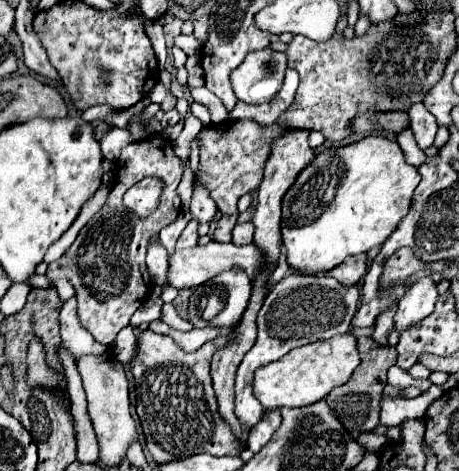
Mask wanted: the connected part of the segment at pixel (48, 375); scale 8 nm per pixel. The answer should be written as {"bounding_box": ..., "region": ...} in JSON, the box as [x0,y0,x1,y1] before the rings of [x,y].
{"bounding_box":[27,339,63,391],"region":[[[31,339],[27,349],[27,385],[53,391],[59,383],[63,383],[63,375],[47,365],[45,345],[39,339]]]}

